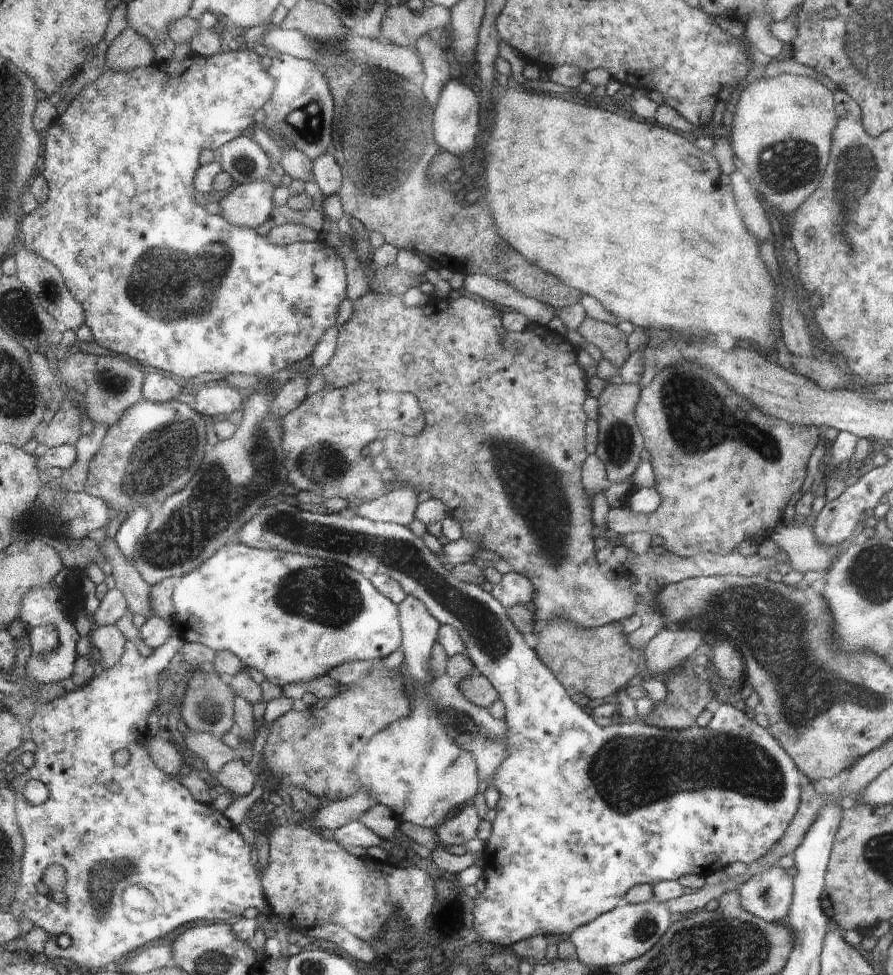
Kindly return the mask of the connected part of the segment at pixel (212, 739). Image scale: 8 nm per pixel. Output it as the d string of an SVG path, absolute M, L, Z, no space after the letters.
M187 731L184 738L179 738L196 756L206 763L206 768L216 777L224 767L240 753L228 746L217 734Z

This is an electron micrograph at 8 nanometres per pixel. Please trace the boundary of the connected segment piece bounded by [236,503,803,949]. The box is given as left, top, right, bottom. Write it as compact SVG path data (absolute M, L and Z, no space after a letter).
M278 503L258 510L257 516L242 526L241 532L236 536L236 541L252 548L279 550L285 553L298 553L341 562L345 566L353 567L354 570L358 571L358 574L365 575L367 579L378 573L388 576L388 578L401 584L406 595L421 600L438 622L453 626L461 633L461 638L465 641L465 650L468 653L468 658L474 664L476 673L485 675L496 687L500 695L499 700L505 706L506 758L502 760L502 764L498 766L498 770L492 778L492 784L500 796L495 807L496 818L491 824L490 837L481 850L483 855L481 870L486 886L484 892L480 892L478 898L474 898L475 903L474 908L472 908L471 926L476 930L479 938L482 938L481 940L508 949L515 942L528 940L534 936L571 934L580 925L588 925L601 914L624 905L626 893L633 886L642 883L653 886L657 882L678 881L680 876L686 876L686 874L698 874L698 876L706 878L709 874L716 873L720 869L726 869L732 862L752 864L764 857L773 848L773 845L776 845L785 836L801 806L803 780L800 778L801 774L798 772L797 763L770 736L768 729L764 730L757 721L752 720L752 716L732 707L729 702L725 704L719 702L712 720L704 728L694 724L684 730L670 730L669 728L646 726L644 722L638 722L636 719L620 720L618 723L600 728L592 715L586 714L583 708L578 708L578 704L570 700L568 692L560 684L557 675L546 668L537 651L530 648L524 641L523 634L517 629L513 619L509 617L508 608L503 603L498 602L498 599L494 598L491 592L482 590L480 585L462 582L457 575L452 573L450 568L442 566L442 563L438 562L437 555L430 552L421 537L417 537L409 527L400 526L396 523L373 521L358 514L353 518L346 518L340 516L339 513L325 514L315 510L308 511L305 506L300 507L297 503Z

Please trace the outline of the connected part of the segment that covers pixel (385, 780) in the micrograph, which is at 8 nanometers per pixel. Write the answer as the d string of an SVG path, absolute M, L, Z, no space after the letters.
M416 698L416 704L412 706L412 712L408 718L400 718L400 720L389 724L388 728L381 729L374 734L374 738L366 745L365 752L358 758L358 770L361 771L363 792L367 793L378 805L386 806L386 808L390 809L397 822L410 821L412 824L433 829L434 826L440 827L440 824L443 824L448 818L454 815L456 808L464 806L464 804L478 792L480 775L477 773L477 761L473 757L473 754L470 754L470 751L463 748L457 741L456 736L450 734L450 728L444 726L444 724L442 724L438 718L434 718L431 713L432 711L424 704L424 698Z

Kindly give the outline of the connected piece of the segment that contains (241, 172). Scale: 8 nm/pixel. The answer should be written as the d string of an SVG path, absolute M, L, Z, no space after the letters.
M246 136L234 138L232 142L225 144L218 156L222 160L224 171L234 178L236 185L262 180L272 182L275 187L279 185L274 182L274 178L264 178L270 172L270 160L260 145Z

